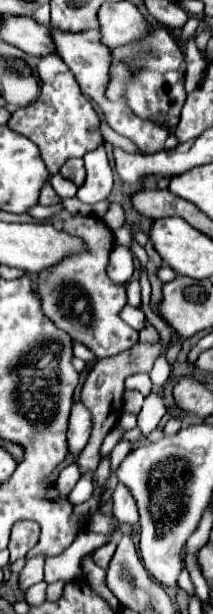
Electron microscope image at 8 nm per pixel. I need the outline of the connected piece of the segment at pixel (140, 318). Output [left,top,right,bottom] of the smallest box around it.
[121,306,147,332]

